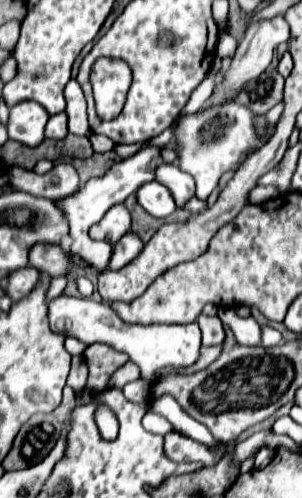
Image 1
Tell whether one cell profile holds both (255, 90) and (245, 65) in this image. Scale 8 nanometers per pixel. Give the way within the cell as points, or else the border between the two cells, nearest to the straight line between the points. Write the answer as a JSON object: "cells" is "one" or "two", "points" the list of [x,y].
{"cells":"two","points":[[236,100],[237,94],[242,90],[242,87],[245,87],[245,84],[249,83],[251,80],[255,80],[255,78],[258,78],[266,70]]}

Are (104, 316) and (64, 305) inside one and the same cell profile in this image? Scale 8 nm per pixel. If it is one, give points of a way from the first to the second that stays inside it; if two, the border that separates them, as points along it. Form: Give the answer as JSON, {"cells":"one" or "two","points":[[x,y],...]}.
{"cells":"one","points":[[85,305]]}

